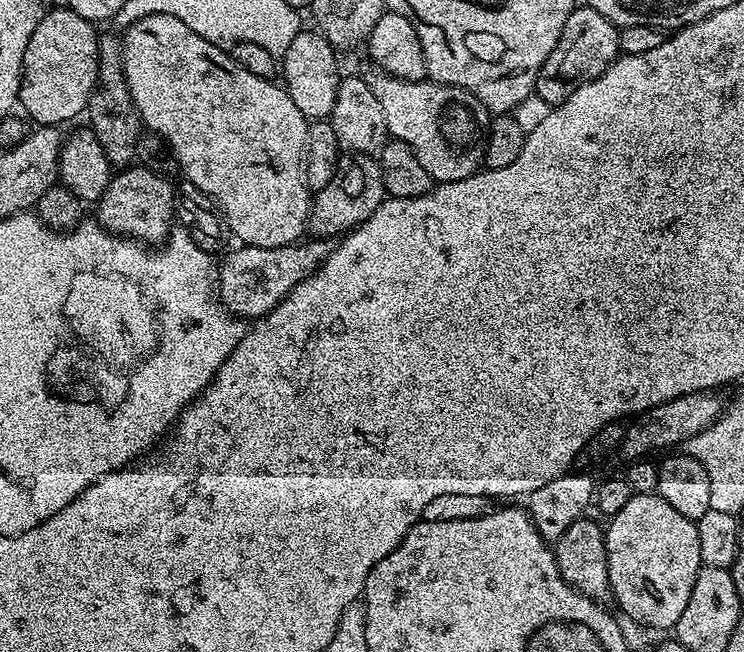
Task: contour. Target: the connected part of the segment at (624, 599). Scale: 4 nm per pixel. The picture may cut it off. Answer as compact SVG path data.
M650 492L634 494L618 514L614 514L606 524L604 545L608 555L608 577L612 587L612 600L620 603L620 608L632 620L645 624L648 628L675 629L686 602L690 602L690 590L694 590L696 575L700 573L700 547L696 521L678 514L670 502Z

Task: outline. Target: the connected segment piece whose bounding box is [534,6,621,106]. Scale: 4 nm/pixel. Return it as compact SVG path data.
M577 6L570 18L566 18L554 50L550 50L546 62L542 62L540 72L536 76L535 95L540 96L542 102L555 106L566 102L566 98L570 98L574 90L597 80L621 55L618 46L619 33L620 29L606 18L602 18L598 10Z

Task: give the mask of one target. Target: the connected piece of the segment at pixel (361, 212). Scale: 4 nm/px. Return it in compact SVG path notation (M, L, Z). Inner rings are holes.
M356 154L351 157L351 160L352 165L349 168L347 165L343 170L337 172L334 178L330 178L330 182L326 182L326 186L319 188L311 197L306 225L306 232L309 237L327 241L331 241L332 236L336 236L335 238L343 237L362 222L366 222L374 214L374 210L378 210L378 206L382 206L382 202L386 198L386 191L379 159L368 154Z

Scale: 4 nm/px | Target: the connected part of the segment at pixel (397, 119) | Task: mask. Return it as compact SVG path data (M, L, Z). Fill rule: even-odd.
M379 70L367 73L366 79L370 90L374 90L374 98L378 98L378 106L382 106L389 137L410 146L433 181L445 184L470 178L481 171L486 132L476 113L478 101L475 96L451 84L437 84L427 78L398 80Z

